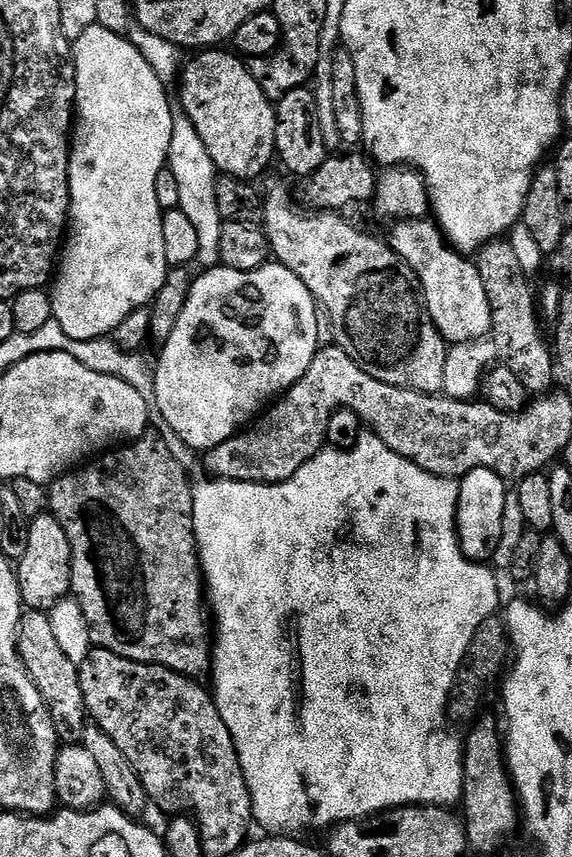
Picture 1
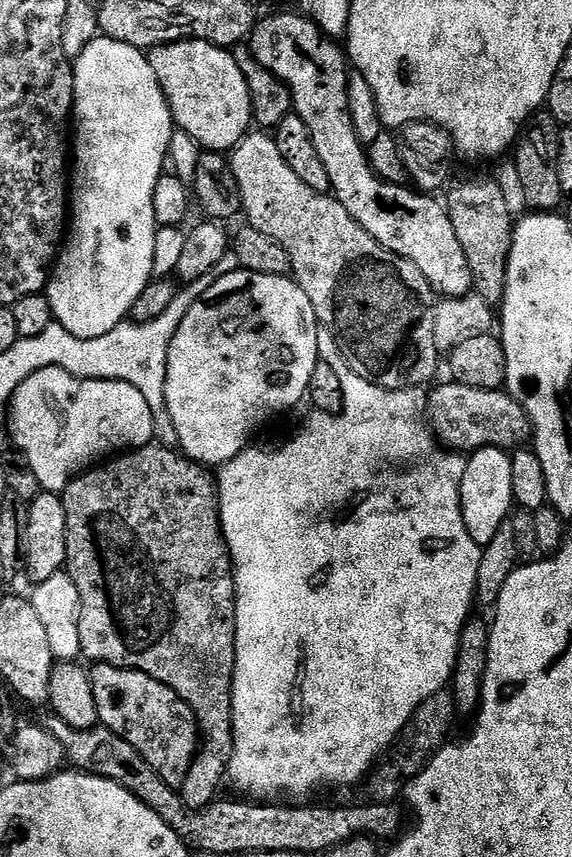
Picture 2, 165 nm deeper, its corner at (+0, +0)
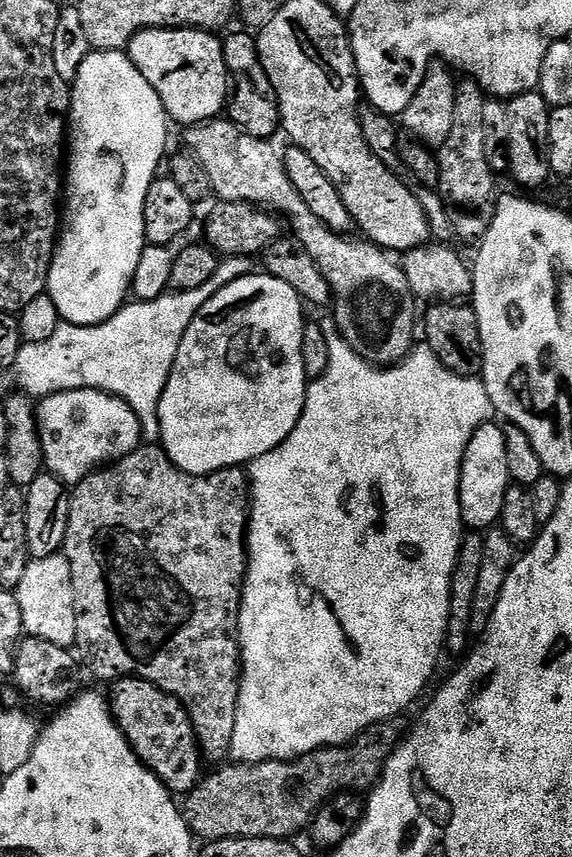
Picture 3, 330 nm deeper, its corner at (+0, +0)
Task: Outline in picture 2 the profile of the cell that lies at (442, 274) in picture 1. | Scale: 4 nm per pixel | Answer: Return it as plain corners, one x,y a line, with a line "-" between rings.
280,12
277,16
257,19
252,29
250,45
251,59
261,64
272,76
277,76
292,91
294,110
306,122
306,130
314,138
314,146
318,150
318,158
322,158
326,166
326,174
330,174
330,189
336,200
366,234
370,234
386,250
398,254
404,260
414,262
418,270
426,278
433,293
441,297
466,296
473,291
470,266
466,262
466,254
462,254
462,246
458,243
458,234
454,234
454,222
450,222
447,207
440,204
431,195
402,184
391,184
377,176
368,160
365,145
358,142
358,134
354,134
354,122
350,122
348,109
348,74
350,60
345,49
340,48
335,39
325,36
307,15
295,16
292,12

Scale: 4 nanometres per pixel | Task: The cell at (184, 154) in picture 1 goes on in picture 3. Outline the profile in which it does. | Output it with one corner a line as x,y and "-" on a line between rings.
248,256
227,257
221,261
213,277
198,290
167,292
158,299
125,303
108,321
98,325
61,322
46,342
24,343
18,350
15,387
33,398
83,388
115,393
123,396
136,411
145,433
159,433
157,397
140,396
140,392
159,394
164,391
178,346
198,310
230,282
251,275
255,271
254,264
255,261

